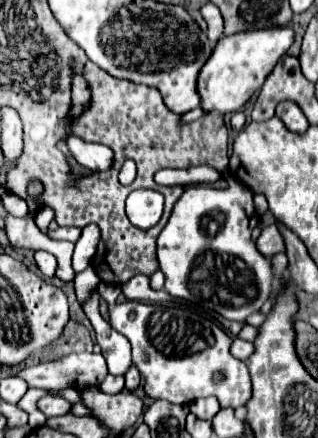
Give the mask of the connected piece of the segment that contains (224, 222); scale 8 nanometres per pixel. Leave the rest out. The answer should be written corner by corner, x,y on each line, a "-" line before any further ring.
230,179
226,189
212,187
186,187
182,197
176,201
172,215
158,237
158,261
166,277
164,289
178,299
186,299
204,305
226,319
244,321
248,315
256,313
272,293
272,269
270,261
264,259
254,241
252,229
258,223
258,213
254,209
252,191
240,179

